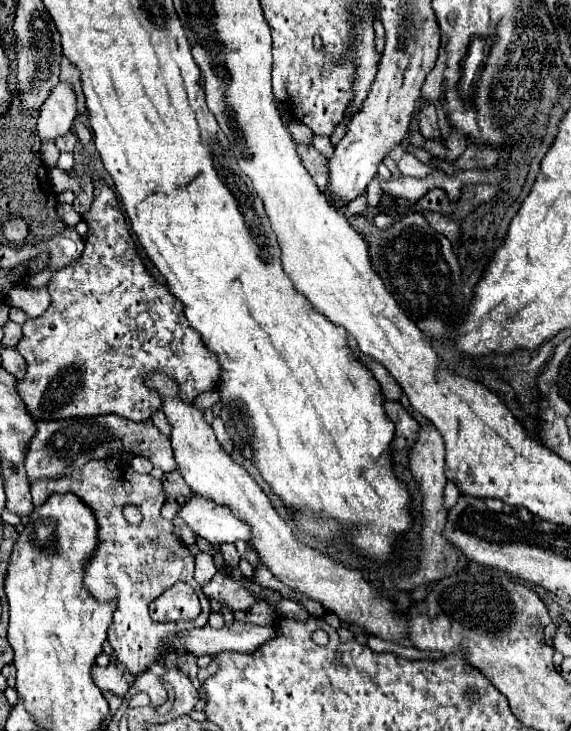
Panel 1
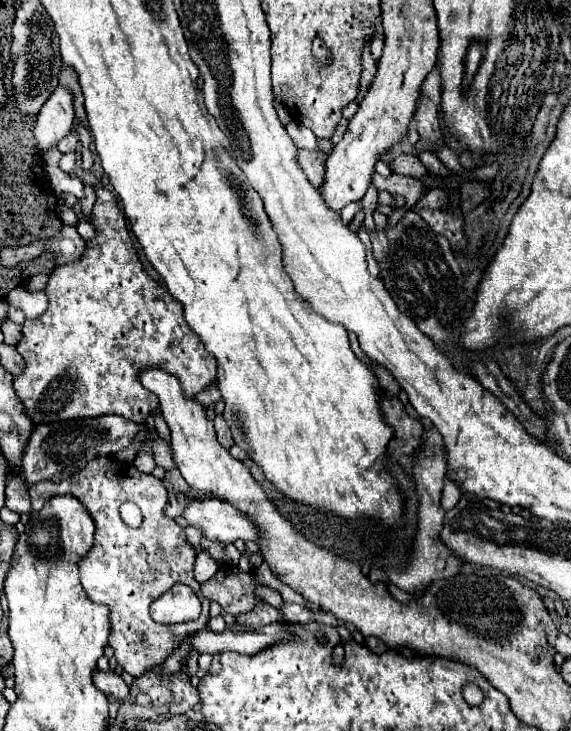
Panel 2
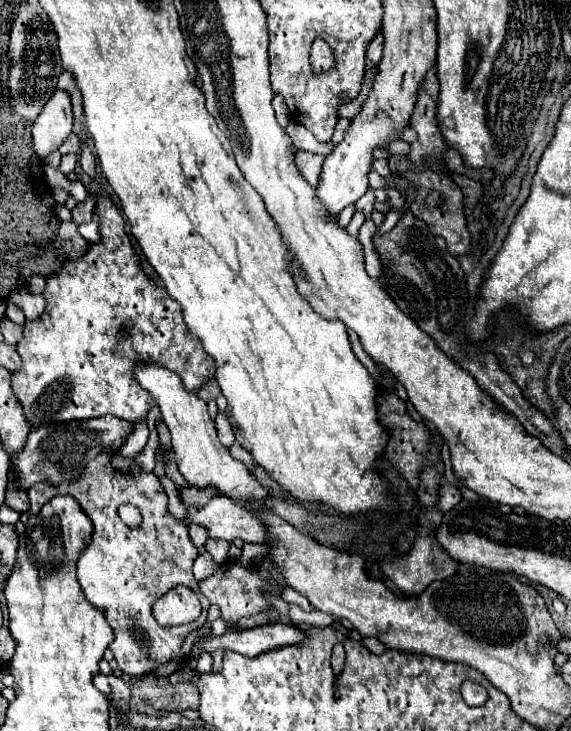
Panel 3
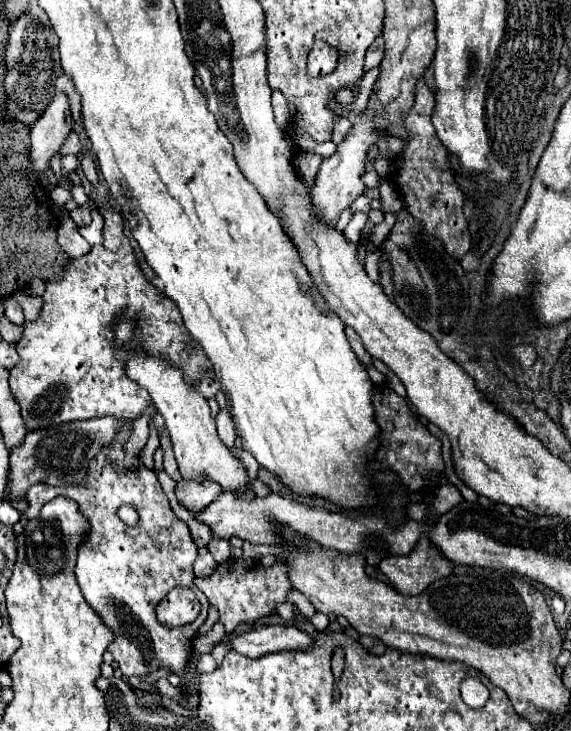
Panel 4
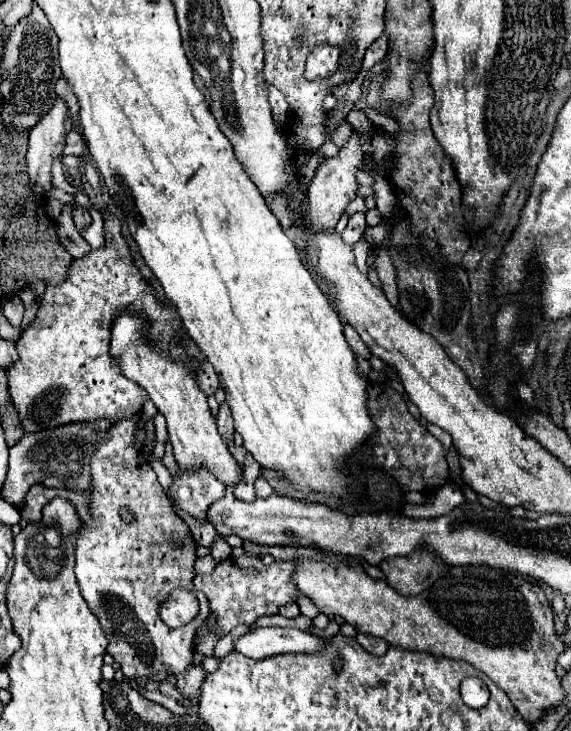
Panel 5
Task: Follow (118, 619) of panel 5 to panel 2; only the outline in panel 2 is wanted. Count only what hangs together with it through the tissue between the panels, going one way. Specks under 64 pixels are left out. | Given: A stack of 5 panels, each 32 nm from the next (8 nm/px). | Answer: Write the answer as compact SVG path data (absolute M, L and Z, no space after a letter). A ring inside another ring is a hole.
M100 456L86 464L86 468L76 476L76 482L36 482L28 488L28 492L32 498L32 512L38 512L44 502L56 494L72 494L92 516L96 524L94 544L78 564L80 582L94 604L110 608L110 648L126 674L138 678L154 666L164 664L190 632L206 628L210 600L202 596L200 584L192 574L196 552L188 544L184 528L164 514L168 496L162 480L152 474L138 472L134 464L120 462L114 456ZM122 502L134 502L140 506L144 516L140 528L130 528L122 522L118 512ZM174 584L194 588L202 600L202 614L194 624L162 626L152 620L150 604Z

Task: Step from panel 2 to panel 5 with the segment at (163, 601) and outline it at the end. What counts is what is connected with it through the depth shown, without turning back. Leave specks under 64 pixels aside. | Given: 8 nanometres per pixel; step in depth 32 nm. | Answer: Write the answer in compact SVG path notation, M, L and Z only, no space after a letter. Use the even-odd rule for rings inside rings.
M174 590L160 608L162 620L170 626L184 626L198 614L198 600L190 590Z

